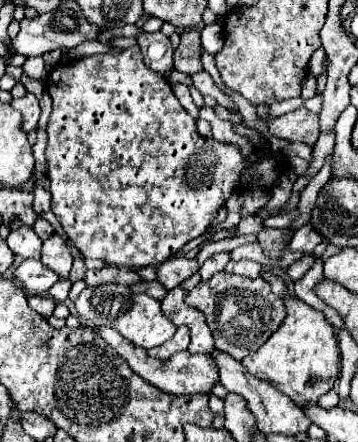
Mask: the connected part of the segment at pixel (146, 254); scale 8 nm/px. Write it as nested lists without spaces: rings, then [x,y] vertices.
[[[133,45],[125,51],[121,51],[119,55],[105,53],[105,55],[91,55],[91,57],[59,63],[47,77],[47,91],[53,99],[53,113],[51,113],[49,125],[47,125],[49,139],[47,139],[47,151],[45,151],[45,155],[47,155],[47,179],[49,179],[49,187],[51,187],[51,197],[55,197],[55,201],[51,203],[51,211],[57,215],[61,227],[65,229],[71,243],[81,251],[83,257],[103,259],[103,261],[115,263],[119,267],[129,267],[129,269],[131,267],[159,265],[159,263],[167,261],[171,255],[175,255],[185,243],[189,243],[195,237],[201,237],[209,229],[213,219],[217,217],[217,211],[221,211],[225,207],[227,199],[237,189],[259,187],[259,189],[267,191],[279,181],[281,173],[285,171],[285,165],[275,157],[261,157],[255,151],[251,151],[249,155],[243,155],[243,149],[237,145],[229,145],[229,143],[201,137],[197,131],[195,119],[181,107],[181,103],[175,97],[171,85],[167,83],[165,75],[149,69],[143,63],[139,45]]]

